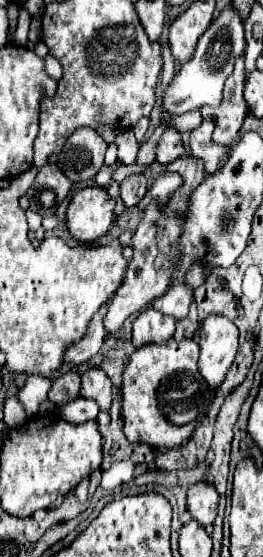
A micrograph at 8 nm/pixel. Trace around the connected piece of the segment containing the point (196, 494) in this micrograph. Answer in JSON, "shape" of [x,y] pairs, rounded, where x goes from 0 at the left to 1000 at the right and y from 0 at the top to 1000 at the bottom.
{"shape":[[[757,864],[711,882],[711,917],[741,928],[772,946],[802,946],[825,928],[833,889],[817,874],[787,864]]]}

